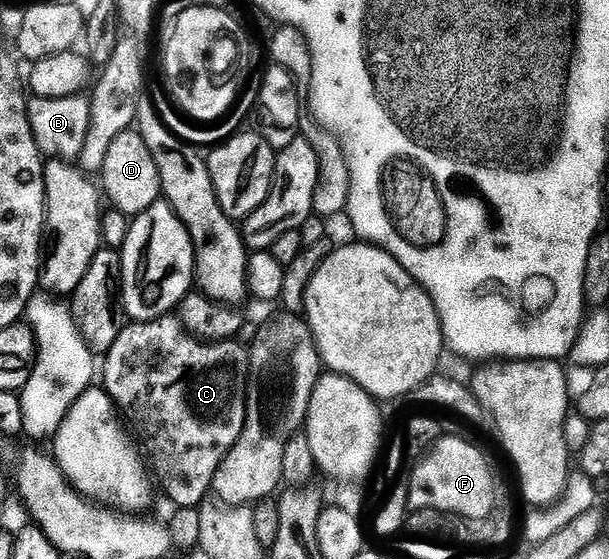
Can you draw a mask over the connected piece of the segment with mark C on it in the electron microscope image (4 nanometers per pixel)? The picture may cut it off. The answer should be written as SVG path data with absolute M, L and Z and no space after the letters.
M166 316L156 318L153 322L130 321L128 324L122 325L115 344L111 344L109 353L104 355L105 382L103 382L103 389L109 393L114 406L119 408L120 417L124 419L128 429L135 435L136 441L151 467L151 474L156 485L160 489L161 486L165 489L166 494L176 507L198 507L204 501L206 497L204 494L208 495L210 493L213 478L217 475L217 471L221 469L221 462L242 433L242 425L245 422L245 396L247 393L247 350L244 345L240 346L239 343L240 341L237 340L216 344L202 342L186 332L176 317Z

